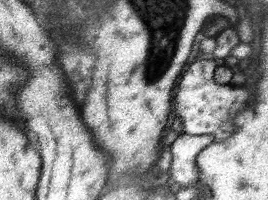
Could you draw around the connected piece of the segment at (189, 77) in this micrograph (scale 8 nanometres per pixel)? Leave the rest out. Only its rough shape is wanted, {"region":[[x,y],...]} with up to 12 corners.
{"region":[[216,59],[193,62],[173,118],[186,135],[223,142],[248,103],[246,88],[214,81]]}

